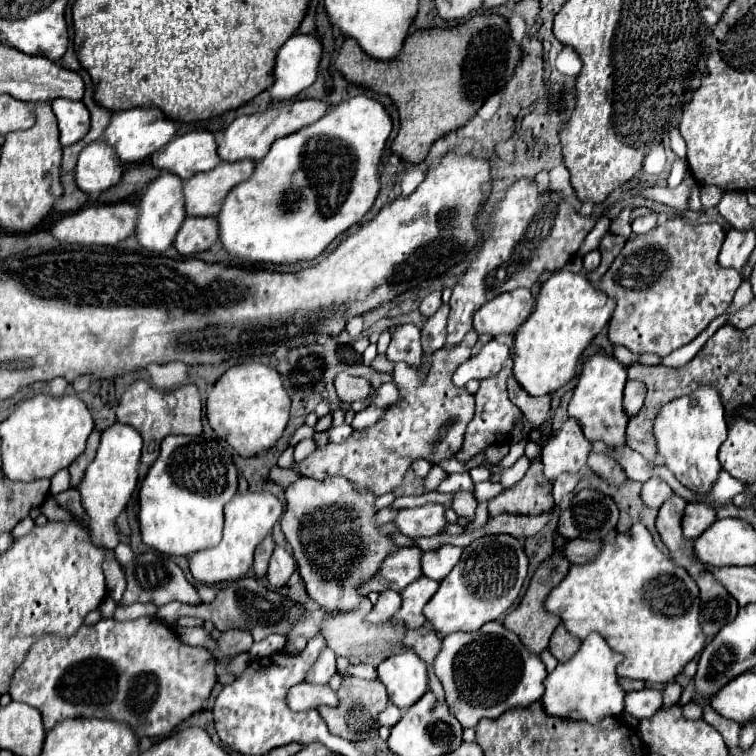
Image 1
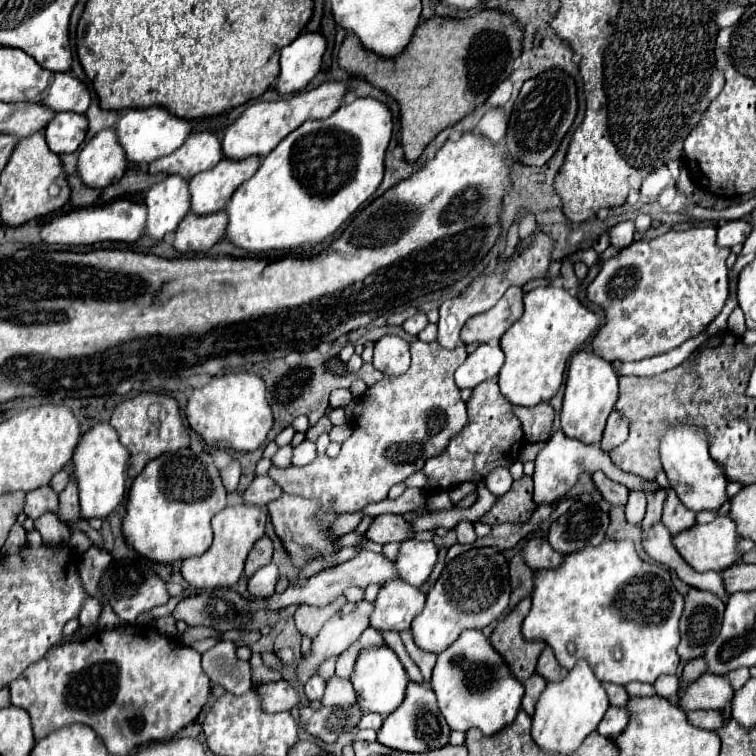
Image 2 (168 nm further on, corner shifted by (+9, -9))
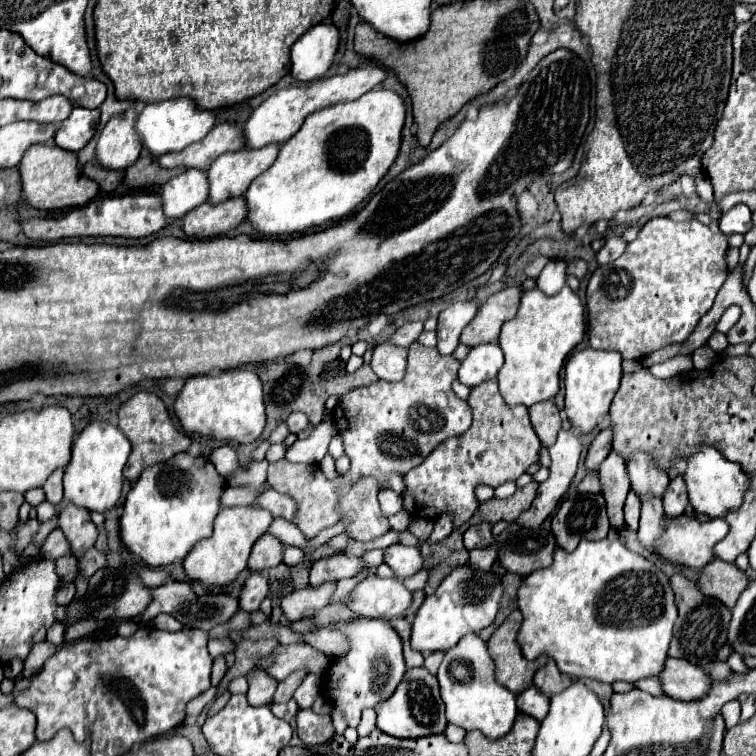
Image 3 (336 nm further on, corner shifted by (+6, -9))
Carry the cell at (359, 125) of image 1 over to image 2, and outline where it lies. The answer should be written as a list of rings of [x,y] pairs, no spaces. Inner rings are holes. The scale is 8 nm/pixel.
[[[357,98],[337,108],[325,120],[309,120],[283,138],[269,156],[263,158],[259,170],[243,182],[225,206],[229,216],[225,238],[249,254],[295,252],[313,248],[333,236],[341,224],[355,214],[379,188],[383,180],[383,160],[393,132],[393,118],[385,104],[375,98]]]

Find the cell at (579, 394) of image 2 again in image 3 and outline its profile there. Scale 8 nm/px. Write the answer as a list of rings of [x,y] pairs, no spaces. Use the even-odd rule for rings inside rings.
[[[576,350],[564,366],[564,386],[566,386],[566,414],[580,432],[590,432],[602,416],[608,414],[610,402],[620,386],[622,378],[622,358],[614,350]]]

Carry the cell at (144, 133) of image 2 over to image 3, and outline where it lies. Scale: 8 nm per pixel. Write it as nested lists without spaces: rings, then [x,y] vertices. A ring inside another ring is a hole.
[[[172,98],[172,100],[148,104],[144,108],[144,112],[140,112],[140,116],[138,116],[136,132],[140,134],[142,144],[150,154],[162,156],[166,152],[184,150],[192,142],[202,140],[212,130],[214,122],[216,122],[216,112],[198,108],[198,104],[190,98]]]

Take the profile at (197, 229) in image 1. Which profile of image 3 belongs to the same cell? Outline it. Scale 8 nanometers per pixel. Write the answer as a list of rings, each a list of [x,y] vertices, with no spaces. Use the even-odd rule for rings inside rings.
[[[244,196],[230,198],[222,204],[204,202],[184,216],[184,232],[188,238],[222,236],[244,220]]]

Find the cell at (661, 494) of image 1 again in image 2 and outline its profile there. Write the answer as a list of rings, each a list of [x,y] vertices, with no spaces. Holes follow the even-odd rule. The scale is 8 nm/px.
[[[641,490],[629,492],[629,502],[625,506],[625,518],[631,524],[639,524],[645,518],[645,510],[647,510],[647,494]]]

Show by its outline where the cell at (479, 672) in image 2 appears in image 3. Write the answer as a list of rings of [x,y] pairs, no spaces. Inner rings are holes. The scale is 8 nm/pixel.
[[[466,634],[460,638],[460,642],[446,652],[436,676],[440,680],[440,692],[450,724],[464,730],[480,730],[486,738],[492,740],[510,732],[518,714],[516,696],[496,682],[494,662],[488,654],[486,642],[478,638],[478,634]]]

